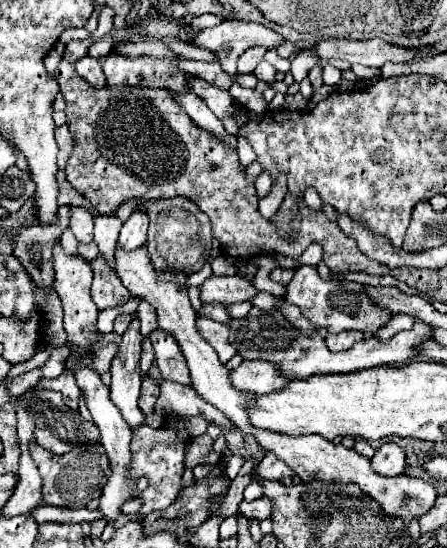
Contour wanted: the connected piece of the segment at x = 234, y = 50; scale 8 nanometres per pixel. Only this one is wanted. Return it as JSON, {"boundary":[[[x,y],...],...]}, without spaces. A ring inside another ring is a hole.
{"boundary":[[[225,21],[217,27],[203,29],[195,35],[193,41],[197,47],[211,49],[219,55],[223,69],[229,75],[237,75],[237,59],[239,55],[253,47],[263,45],[267,49],[275,49],[283,43],[283,37],[275,31],[259,25],[259,23],[245,23],[245,21]]]}

